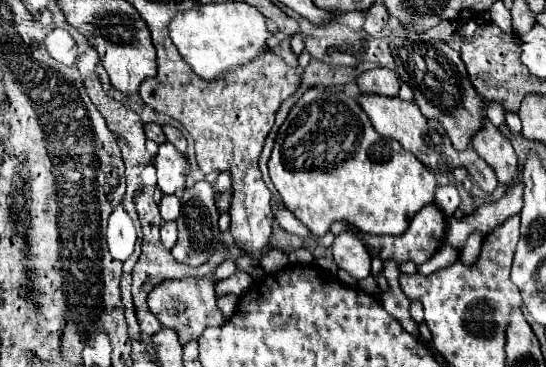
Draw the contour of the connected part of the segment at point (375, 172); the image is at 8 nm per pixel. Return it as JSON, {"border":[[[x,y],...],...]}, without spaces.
{"border":[[[308,88],[292,106],[286,122],[276,134],[268,170],[272,184],[282,196],[282,204],[314,236],[324,236],[338,220],[346,220],[372,236],[398,236],[406,230],[406,222],[412,220],[418,210],[436,202],[436,176],[396,140],[378,134],[356,98],[336,90]]]}

